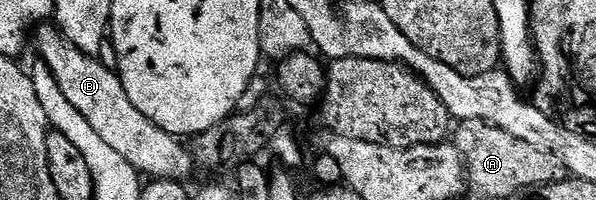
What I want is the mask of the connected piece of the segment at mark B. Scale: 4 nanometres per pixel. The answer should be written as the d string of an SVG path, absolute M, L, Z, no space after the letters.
M43 24L34 31L33 46L39 49L42 65L51 70L57 80L61 94L85 120L89 120L93 132L110 144L124 160L129 160L140 175L151 180L187 180L193 167L191 151L175 135L157 128L129 100L129 92L125 92L123 81L118 73L111 70L98 57L81 52L70 40L59 31L54 24Z

